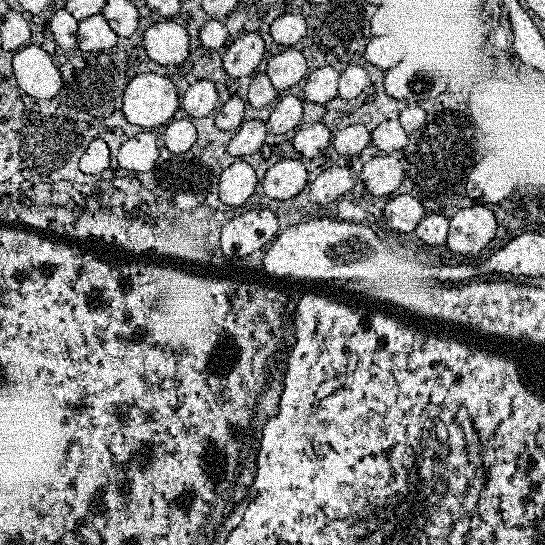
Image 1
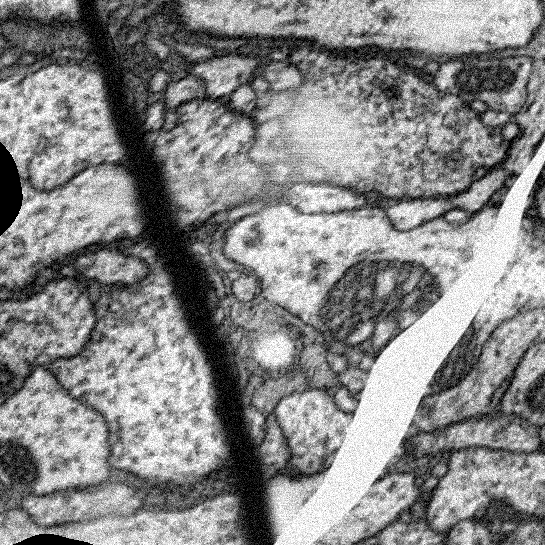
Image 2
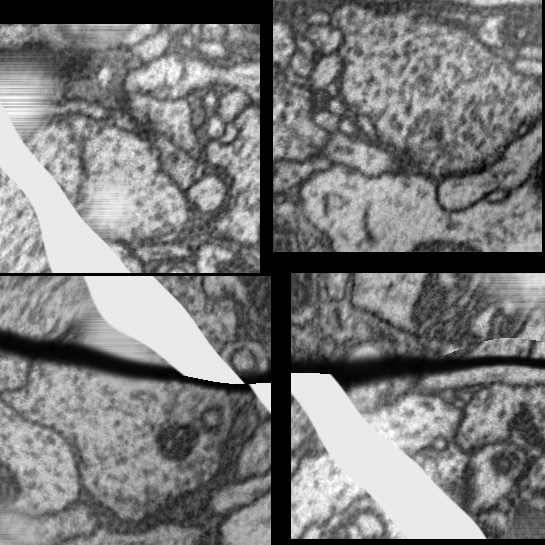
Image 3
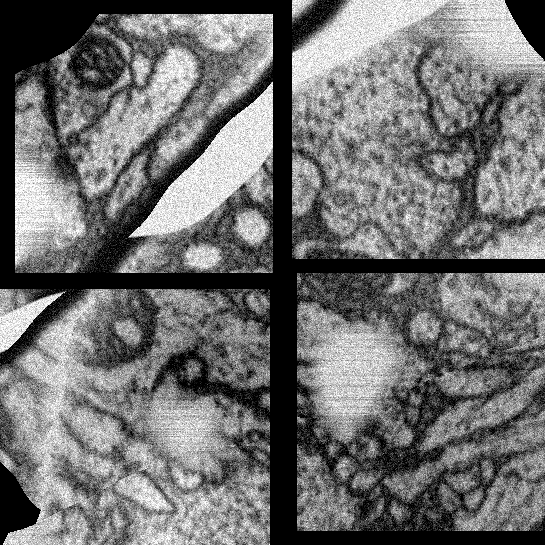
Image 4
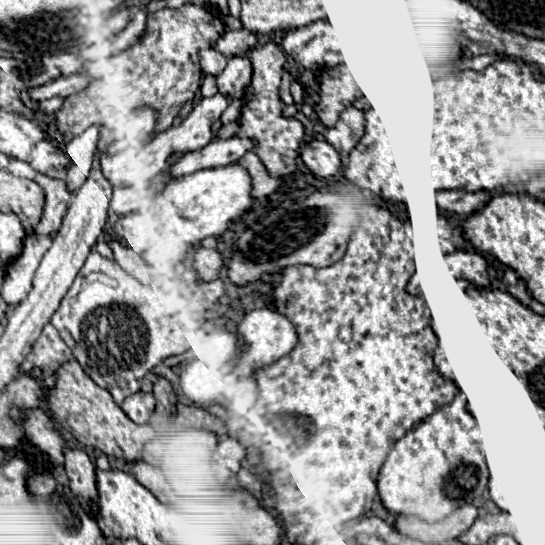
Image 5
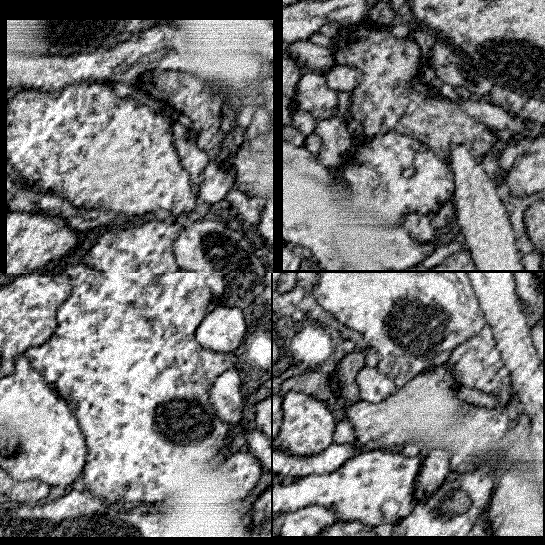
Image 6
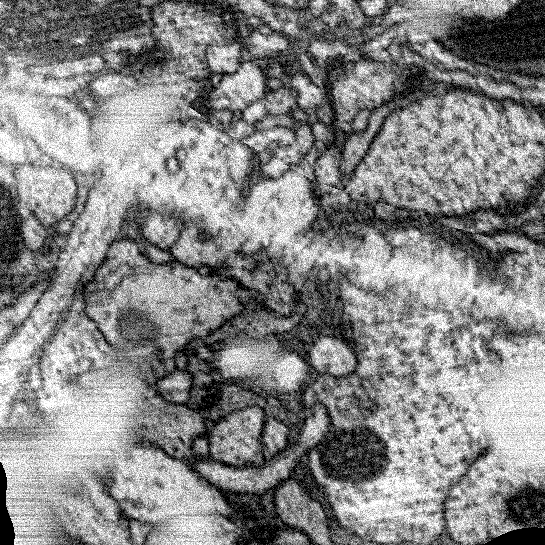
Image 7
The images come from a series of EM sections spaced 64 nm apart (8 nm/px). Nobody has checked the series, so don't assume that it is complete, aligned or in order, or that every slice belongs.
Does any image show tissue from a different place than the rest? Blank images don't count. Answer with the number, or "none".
1

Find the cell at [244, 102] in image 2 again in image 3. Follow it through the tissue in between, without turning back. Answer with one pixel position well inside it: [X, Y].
[298, 63]

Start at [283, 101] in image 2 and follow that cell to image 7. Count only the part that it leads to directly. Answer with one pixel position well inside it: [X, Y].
[221, 60]

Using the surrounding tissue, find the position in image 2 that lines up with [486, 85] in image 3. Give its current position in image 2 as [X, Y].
[443, 131]

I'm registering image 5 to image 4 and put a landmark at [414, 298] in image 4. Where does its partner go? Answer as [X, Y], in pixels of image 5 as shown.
[330, 185]

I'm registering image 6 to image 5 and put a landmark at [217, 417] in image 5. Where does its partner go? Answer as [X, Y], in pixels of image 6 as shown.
[289, 376]

